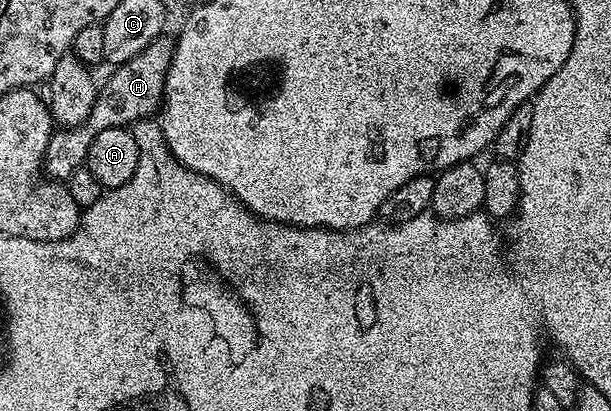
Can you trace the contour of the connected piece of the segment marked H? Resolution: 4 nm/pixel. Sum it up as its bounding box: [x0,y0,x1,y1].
[43,36,175,183]

